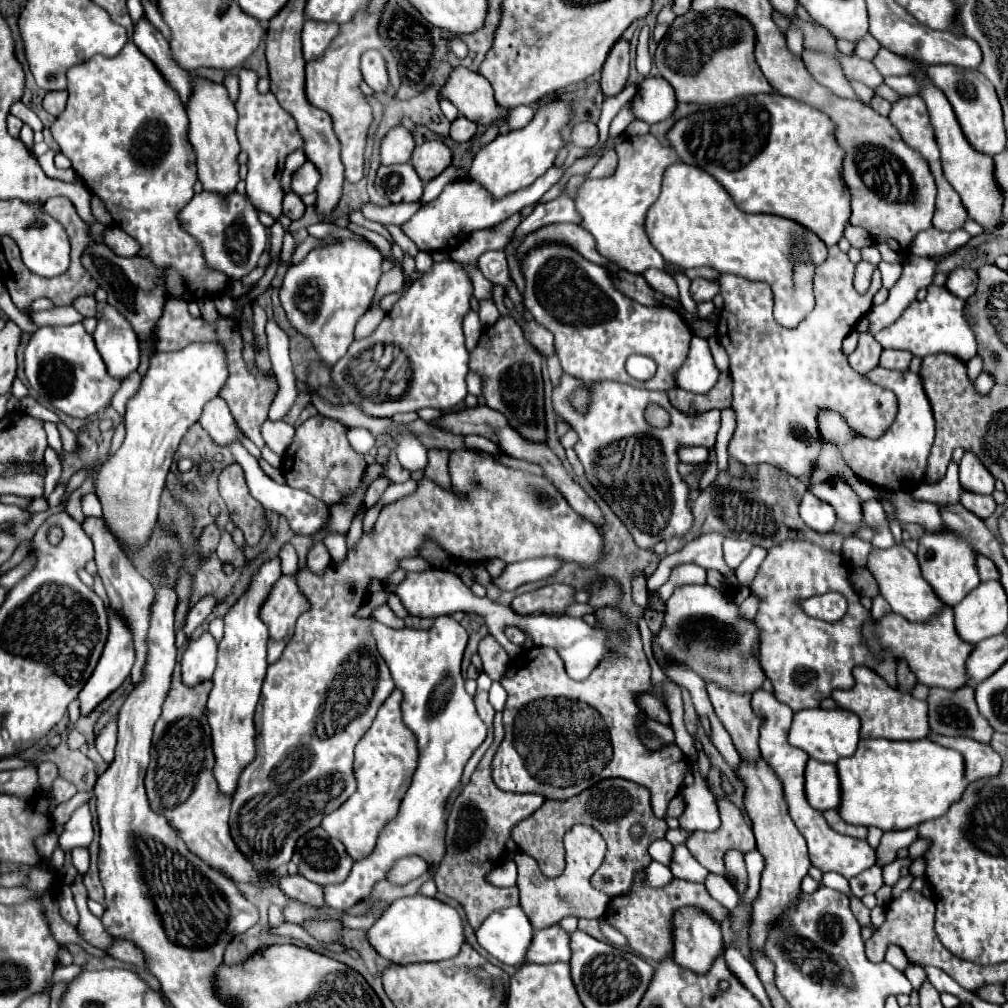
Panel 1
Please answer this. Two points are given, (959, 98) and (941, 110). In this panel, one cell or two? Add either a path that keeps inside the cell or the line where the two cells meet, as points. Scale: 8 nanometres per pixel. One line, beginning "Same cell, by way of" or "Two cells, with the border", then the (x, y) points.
Two cells, with the border (925, 80), (929, 80), (945, 94), (963, 130), (963, 135), (971, 144), (971, 147), (979, 153), (994, 156)

